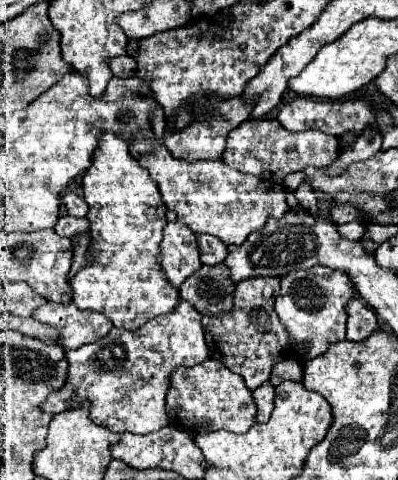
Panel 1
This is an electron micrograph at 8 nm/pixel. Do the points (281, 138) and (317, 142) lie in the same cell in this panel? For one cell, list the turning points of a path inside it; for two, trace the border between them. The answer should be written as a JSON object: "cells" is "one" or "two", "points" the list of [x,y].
{"cells":"one","points":[[299,137]]}

